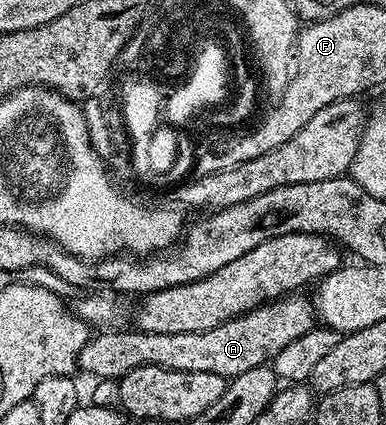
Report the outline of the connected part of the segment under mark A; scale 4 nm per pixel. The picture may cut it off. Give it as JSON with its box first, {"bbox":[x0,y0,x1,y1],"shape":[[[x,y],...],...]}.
{"bbox":[79,296,303,379],"shape":[[[284,296],[274,302],[248,310],[238,318],[222,322],[217,328],[205,332],[173,332],[154,334],[138,328],[111,330],[96,333],[81,348],[79,353],[80,371],[92,374],[92,379],[123,378],[138,366],[164,366],[181,372],[213,372],[225,379],[235,378],[274,359],[285,344],[293,337],[291,326],[302,327],[303,302],[299,296]]]}

